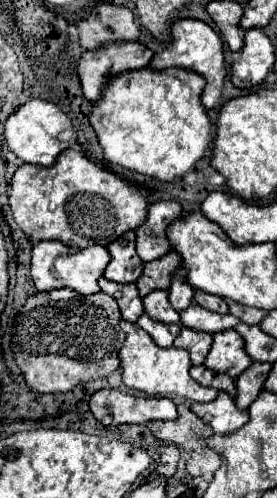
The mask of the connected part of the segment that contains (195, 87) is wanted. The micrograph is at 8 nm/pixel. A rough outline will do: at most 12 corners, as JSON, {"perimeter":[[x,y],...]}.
{"perimeter":[[113,77],[89,123],[109,163],[181,179],[211,141],[205,79]]}

